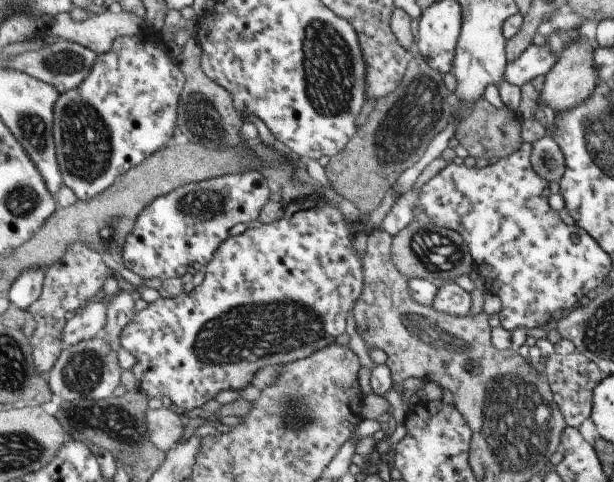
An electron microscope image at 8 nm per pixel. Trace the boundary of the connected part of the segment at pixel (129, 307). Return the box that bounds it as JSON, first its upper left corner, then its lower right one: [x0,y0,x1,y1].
[102,286,136,351]

